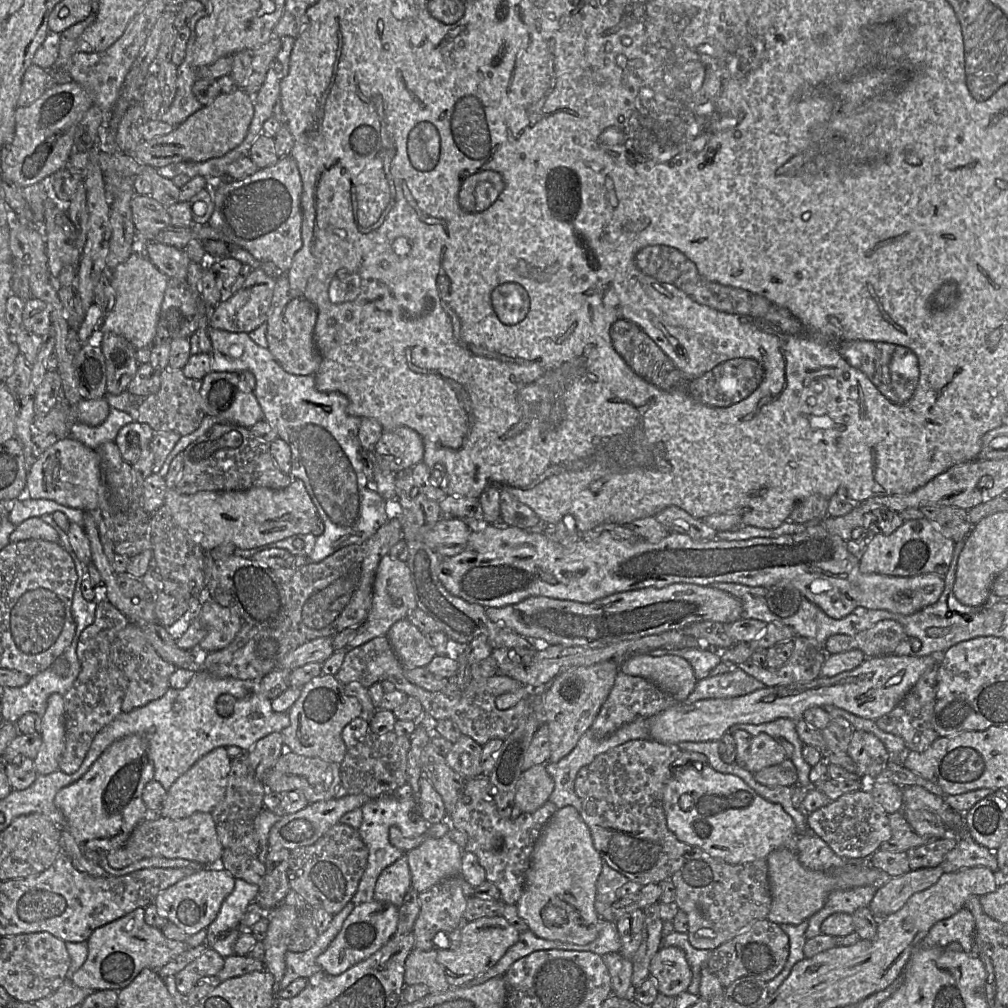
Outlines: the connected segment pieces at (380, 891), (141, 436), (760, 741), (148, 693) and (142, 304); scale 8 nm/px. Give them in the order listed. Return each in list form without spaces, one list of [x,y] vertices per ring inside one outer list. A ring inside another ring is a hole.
[[[405,854],[382,871],[376,882],[374,900],[399,908],[411,887],[411,873]]]
[[[133,421],[123,426],[115,439],[122,458],[133,465],[142,452],[149,448],[154,436],[152,428],[145,423]]]
[[[760,733],[752,738],[745,768],[755,774],[766,767],[781,764],[785,760],[785,751],[778,741],[766,733]]]
[[[129,623],[116,635],[111,645],[110,654],[113,663],[123,672],[128,682],[121,706],[122,712],[128,713],[145,706],[162,697],[170,688],[170,676],[177,668],[160,657],[137,625]]]
[[[133,252],[125,262],[109,271],[115,303],[105,315],[99,330],[103,334],[113,332],[125,337],[136,349],[152,347],[168,280],[169,277],[159,271],[142,252]]]

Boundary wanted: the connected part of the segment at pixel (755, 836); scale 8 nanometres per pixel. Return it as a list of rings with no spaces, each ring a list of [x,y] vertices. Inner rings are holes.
[[[708,764],[701,770],[688,767],[674,772],[664,788],[663,807],[667,827],[680,842],[698,847],[728,864],[766,859],[779,848],[797,853],[796,827],[782,806],[757,795],[738,776],[717,772]],[[683,794],[693,798],[693,807],[689,811],[683,811],[679,806]]]

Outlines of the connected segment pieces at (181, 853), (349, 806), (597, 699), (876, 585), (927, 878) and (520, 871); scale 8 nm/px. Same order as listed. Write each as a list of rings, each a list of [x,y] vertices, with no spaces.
[[[197,812],[181,819],[160,817],[154,821],[143,820],[122,846],[108,852],[107,858],[111,867],[115,869],[125,868],[151,857],[179,858],[202,865],[220,865],[223,851],[211,813]]]
[[[340,793],[331,800],[309,804],[306,808],[290,815],[283,816],[271,828],[268,845],[271,849],[285,848],[290,851],[316,843],[331,827],[340,822],[341,818],[354,809],[363,807],[370,801],[365,795]]]
[[[617,661],[574,667],[557,675],[543,693],[534,695],[532,706],[539,725],[547,724],[549,728],[551,754],[548,762],[556,763],[568,755],[580,737],[590,729],[613,687],[619,669]]]
[[[821,523],[808,527],[801,533],[777,538],[752,538],[743,541],[714,539],[700,542],[687,535],[669,533],[658,542],[644,539],[629,542],[602,534],[593,540],[579,539],[572,546],[551,541],[539,530],[528,531],[503,524],[483,524],[471,532],[463,552],[442,558],[438,576],[452,595],[485,608],[516,604],[532,596],[591,603],[614,593],[650,587],[663,588],[676,583],[699,586],[737,583],[765,588],[788,583],[833,619],[843,619],[858,607],[910,615],[937,602],[944,589],[944,577],[937,574],[896,577],[861,573],[859,560],[848,551],[847,542],[840,536],[829,533]]]
[[[936,866],[909,870],[901,876],[893,877],[878,887],[869,909],[876,918],[883,919],[898,911],[913,894],[934,885],[942,874],[942,867]]]
[[[481,775],[467,778],[464,795],[453,813],[448,815],[447,821],[452,828],[467,834],[468,841],[463,851],[471,852],[477,857],[479,864],[485,869],[486,880],[500,890],[500,901],[516,905],[523,892],[534,845],[557,810],[555,804],[548,800],[534,812],[521,813],[516,819],[503,818],[498,812],[488,777]]]

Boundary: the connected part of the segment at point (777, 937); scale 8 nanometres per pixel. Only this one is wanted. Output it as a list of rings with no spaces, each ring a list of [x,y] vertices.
[[[758,920],[732,940],[712,950],[707,968],[724,988],[742,977],[754,977],[763,982],[775,978],[784,968],[789,955],[789,938],[779,924]]]

